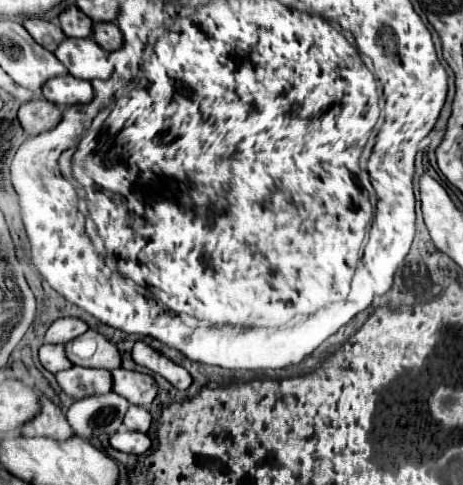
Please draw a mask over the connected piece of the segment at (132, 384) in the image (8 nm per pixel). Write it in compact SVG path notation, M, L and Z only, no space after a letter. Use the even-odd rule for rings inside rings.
M117 368L111 372L111 376L113 376L113 392L127 398L131 404L149 408L149 404L157 394L157 384L149 374Z

